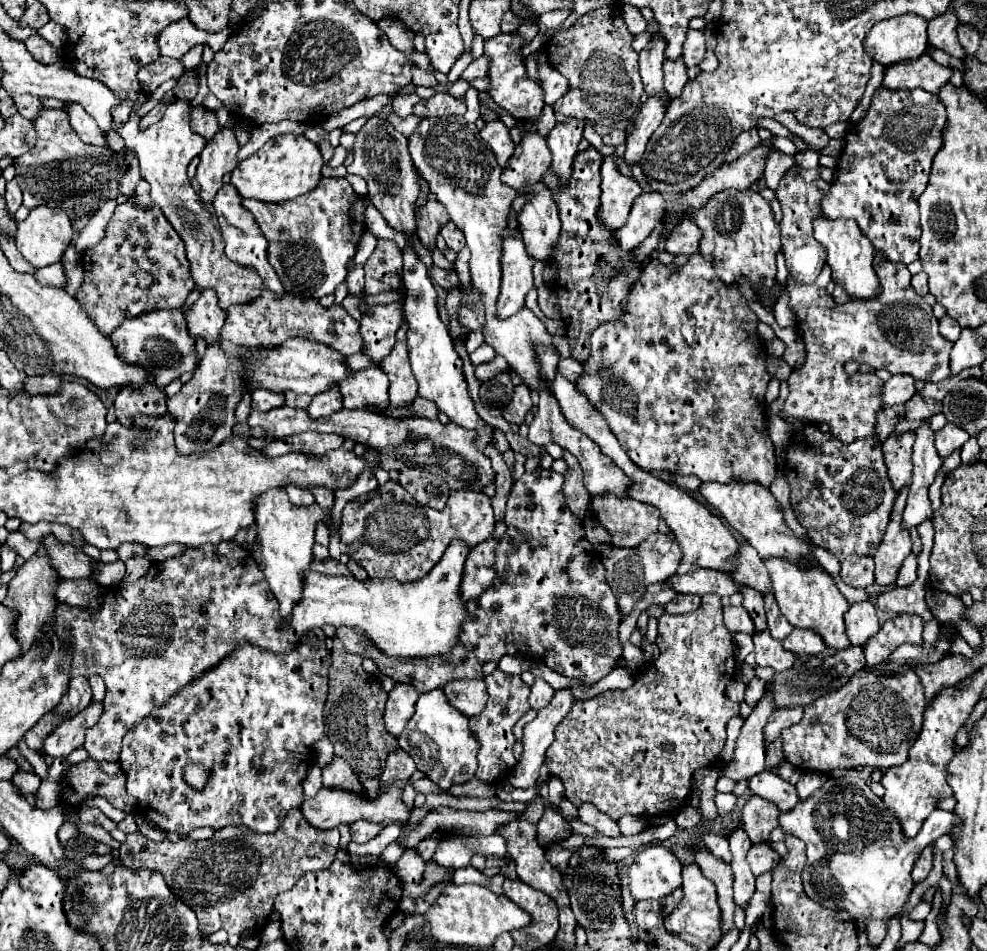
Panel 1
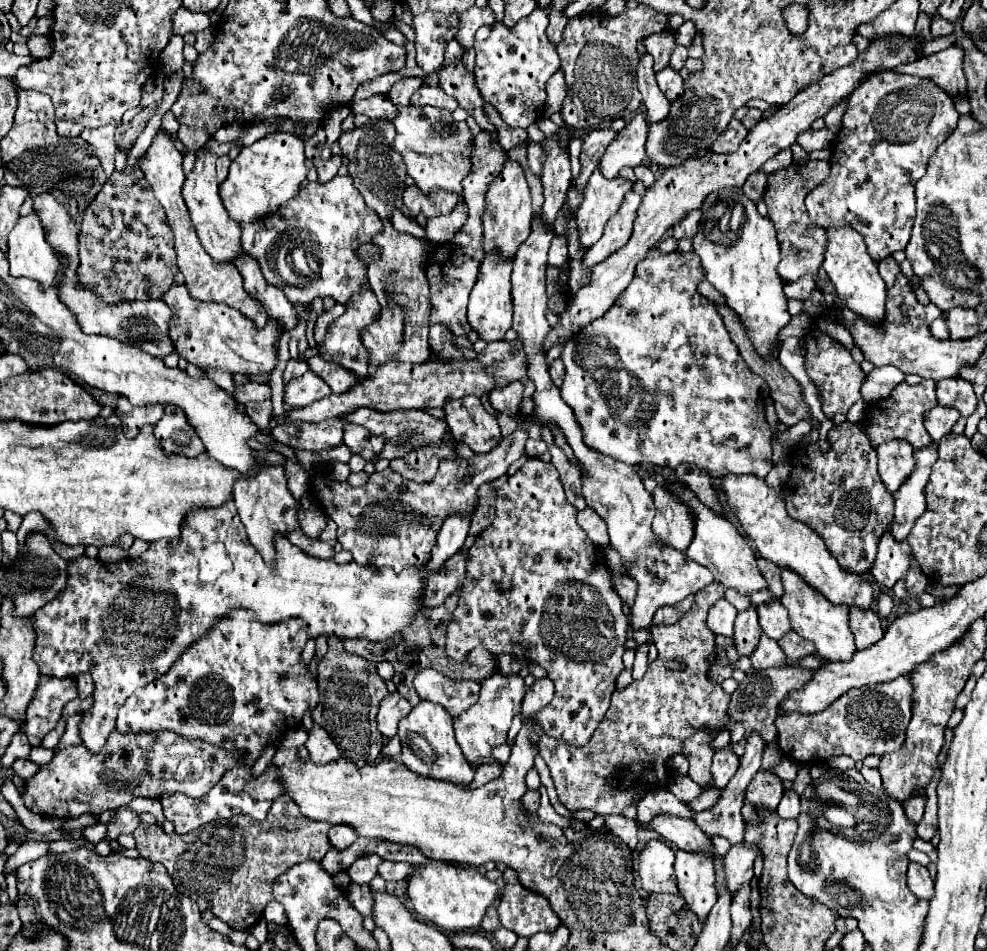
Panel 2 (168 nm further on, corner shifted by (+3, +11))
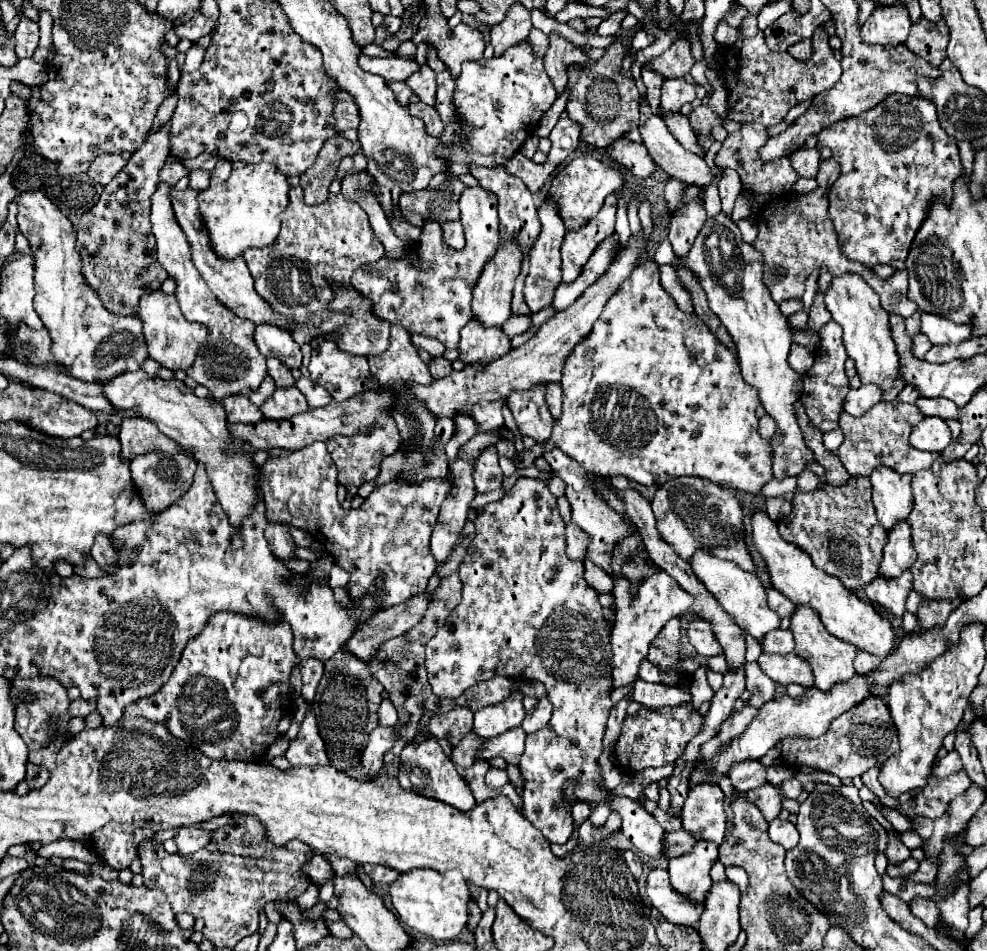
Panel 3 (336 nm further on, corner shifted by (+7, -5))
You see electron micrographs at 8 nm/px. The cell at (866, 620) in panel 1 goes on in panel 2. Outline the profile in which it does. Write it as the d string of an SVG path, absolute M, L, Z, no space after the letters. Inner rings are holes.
M854 606L854 608L850 608L848 620L850 620L850 630L856 638L858 650L872 646L874 642L878 642L884 636L880 618L874 610L864 610L864 608Z

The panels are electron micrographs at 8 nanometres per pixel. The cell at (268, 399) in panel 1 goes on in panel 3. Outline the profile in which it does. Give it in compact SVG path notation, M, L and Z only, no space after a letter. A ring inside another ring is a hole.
M236 394L222 400L226 420L228 422L244 422L244 424L256 424L262 420L262 412L258 406L254 406L248 396Z

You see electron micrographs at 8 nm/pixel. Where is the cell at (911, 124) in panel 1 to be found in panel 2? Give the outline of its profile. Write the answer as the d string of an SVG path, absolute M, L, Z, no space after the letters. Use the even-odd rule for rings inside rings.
M884 70L884 72L876 72L872 74L870 78L866 78L858 90L850 96L850 102L848 102L848 110L842 118L842 128L840 132L836 134L836 140L834 140L834 146L832 146L832 158L830 158L830 164L832 164L832 170L830 170L830 176L828 180L824 180L822 184L818 184L808 196L806 196L806 208L808 208L808 214L810 214L810 220L822 228L828 228L828 224L832 226L840 226L840 224L850 224L856 232L862 234L866 246L868 246L868 254L880 262L882 258L890 256L892 252L896 250L904 250L908 240L910 240L910 232L912 232L912 220L914 220L914 184L924 176L926 172L926 164L930 160L930 156L936 152L936 148L948 138L948 134L954 132L956 128L956 122L958 122L958 112L950 100L950 96L938 88L936 84L932 84L932 80L922 80L922 78L916 78L916 76L906 76L906 74L896 74L892 70Z

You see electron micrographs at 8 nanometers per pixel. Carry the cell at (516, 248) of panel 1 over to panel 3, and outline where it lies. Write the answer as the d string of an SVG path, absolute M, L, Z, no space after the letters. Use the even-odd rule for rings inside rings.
M468 322L460 332L458 360L464 364L490 364L510 350L510 340L500 328L484 328L480 322Z

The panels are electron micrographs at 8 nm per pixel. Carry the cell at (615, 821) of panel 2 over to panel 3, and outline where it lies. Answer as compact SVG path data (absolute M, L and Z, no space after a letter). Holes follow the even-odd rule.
M626 850L622 856L624 856L624 860L626 860L626 864L628 864L630 872L632 872L632 876L638 880L642 876L642 862L640 862L640 858L634 852L630 852L630 850Z

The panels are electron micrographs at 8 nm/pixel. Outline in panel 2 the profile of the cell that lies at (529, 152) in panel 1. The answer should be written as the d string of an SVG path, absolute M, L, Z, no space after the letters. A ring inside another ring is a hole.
M506 160L500 176L490 184L486 192L486 210L484 210L484 250L490 252L500 248L502 256L512 258L516 254L518 244L522 244L524 236L528 236L530 220L532 220L532 196L530 186L524 174L524 168L516 160Z

